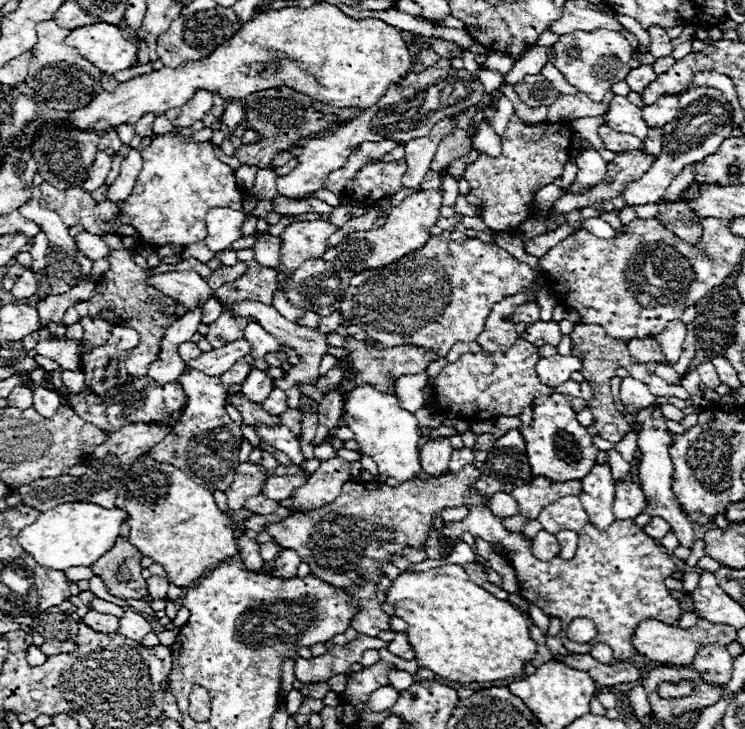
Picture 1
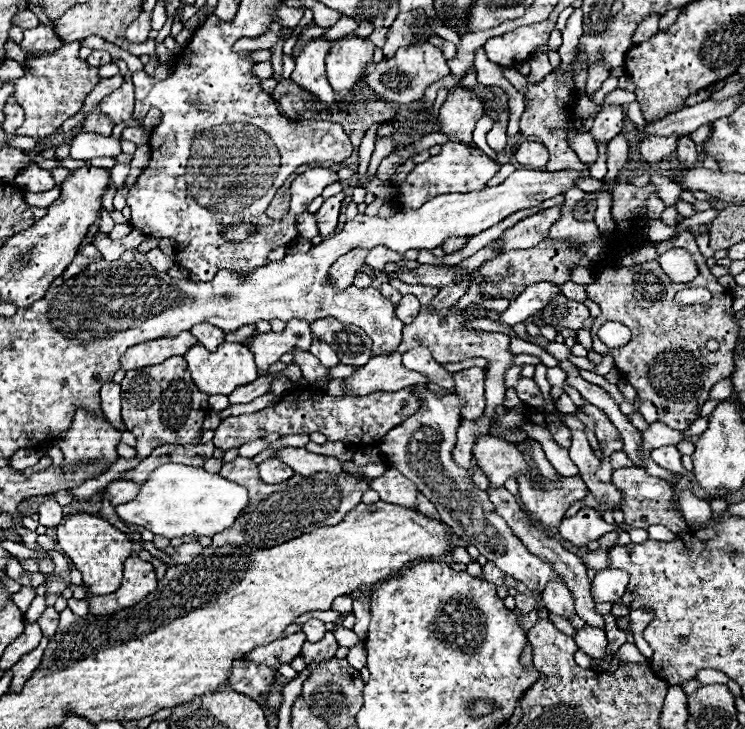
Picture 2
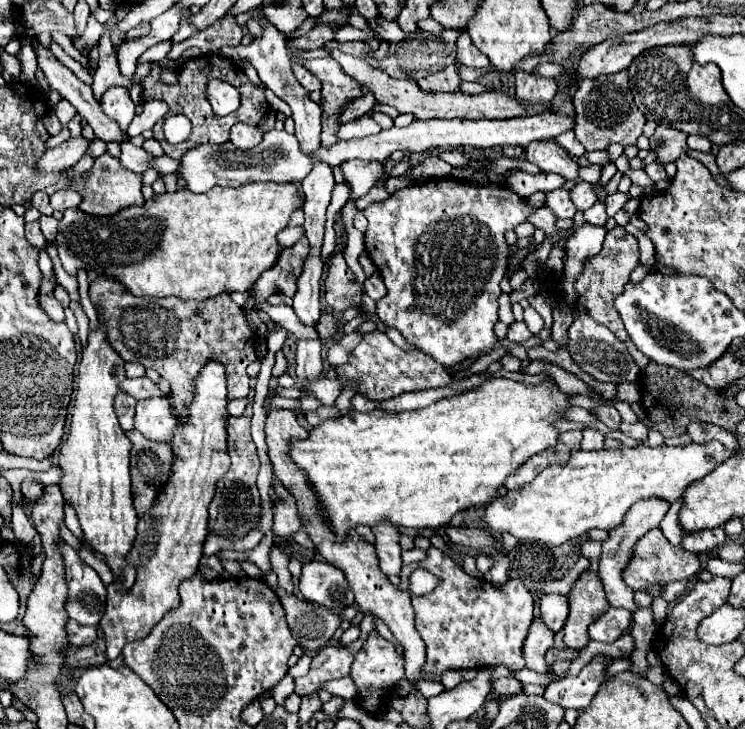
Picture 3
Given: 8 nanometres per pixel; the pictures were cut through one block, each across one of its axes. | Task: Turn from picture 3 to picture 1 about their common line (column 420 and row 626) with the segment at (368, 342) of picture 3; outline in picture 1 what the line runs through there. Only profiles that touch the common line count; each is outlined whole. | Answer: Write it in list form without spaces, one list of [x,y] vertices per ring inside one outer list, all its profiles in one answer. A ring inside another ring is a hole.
[[[468,466],[440,478],[414,478],[398,488],[382,482],[348,482],[332,504],[324,504],[324,508],[318,508],[306,516],[288,516],[282,522],[264,526],[264,530],[282,548],[296,550],[302,562],[310,564],[314,576],[320,576],[338,588],[348,588],[348,592],[356,592],[356,598],[364,604],[364,612],[352,620],[352,628],[366,636],[378,636],[378,632],[390,630],[390,616],[380,608],[376,590],[372,588],[378,584],[378,578],[384,576],[380,564],[394,552],[402,554],[404,546],[422,548],[428,534],[426,516],[434,516],[436,512],[442,512],[442,508],[472,508],[476,504],[486,504],[486,500],[482,500],[476,492],[470,492],[470,484],[478,476],[480,470]]]

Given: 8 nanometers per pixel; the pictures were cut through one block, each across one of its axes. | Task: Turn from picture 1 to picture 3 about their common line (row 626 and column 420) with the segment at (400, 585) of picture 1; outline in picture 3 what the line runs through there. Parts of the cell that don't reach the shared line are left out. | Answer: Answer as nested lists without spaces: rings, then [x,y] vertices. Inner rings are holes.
[[[490,378],[486,380],[480,388],[476,390],[470,390],[470,392],[464,392],[464,394],[458,394],[458,396],[452,396],[452,398],[444,398],[444,400],[438,400],[426,408],[418,408],[418,410],[406,410],[406,412],[384,412],[384,410],[372,410],[372,412],[356,412],[356,410],[350,410],[346,416],[342,416],[340,420],[326,420],[324,424],[312,428],[312,432],[308,434],[308,438],[304,440],[298,440],[298,438],[292,438],[290,440],[290,450],[288,450],[288,456],[292,458],[292,462],[302,470],[306,472],[306,478],[310,482],[310,486],[314,488],[316,492],[316,500],[320,502],[320,506],[324,508],[324,518],[326,522],[330,524],[332,532],[338,536],[338,538],[348,538],[348,532],[354,530],[356,526],[360,524],[366,524],[366,526],[376,526],[378,522],[382,522],[384,518],[396,526],[396,528],[414,528],[414,530],[422,530],[422,528],[438,528],[438,526],[446,526],[450,524],[452,516],[460,510],[466,510],[466,508],[472,508],[472,506],[486,506],[494,500],[496,496],[496,490],[504,484],[506,476],[510,476],[520,464],[524,464],[530,456],[550,448],[552,444],[556,444],[558,440],[558,432],[554,430],[554,422],[562,418],[562,412],[570,406],[570,402],[566,400],[568,394],[560,392],[556,382],[542,382],[542,384],[522,384],[522,382],[516,382],[516,380],[506,380],[506,378]]]

